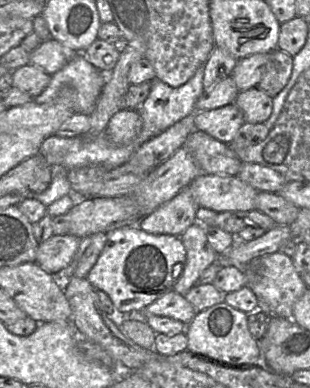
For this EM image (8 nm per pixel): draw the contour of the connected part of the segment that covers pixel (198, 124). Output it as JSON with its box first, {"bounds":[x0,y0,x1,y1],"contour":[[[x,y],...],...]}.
{"bounds":[194,103,244,145],"contour":[[[234,103],[194,113],[195,130],[203,131],[227,145],[232,142],[244,123],[242,112]]]}

